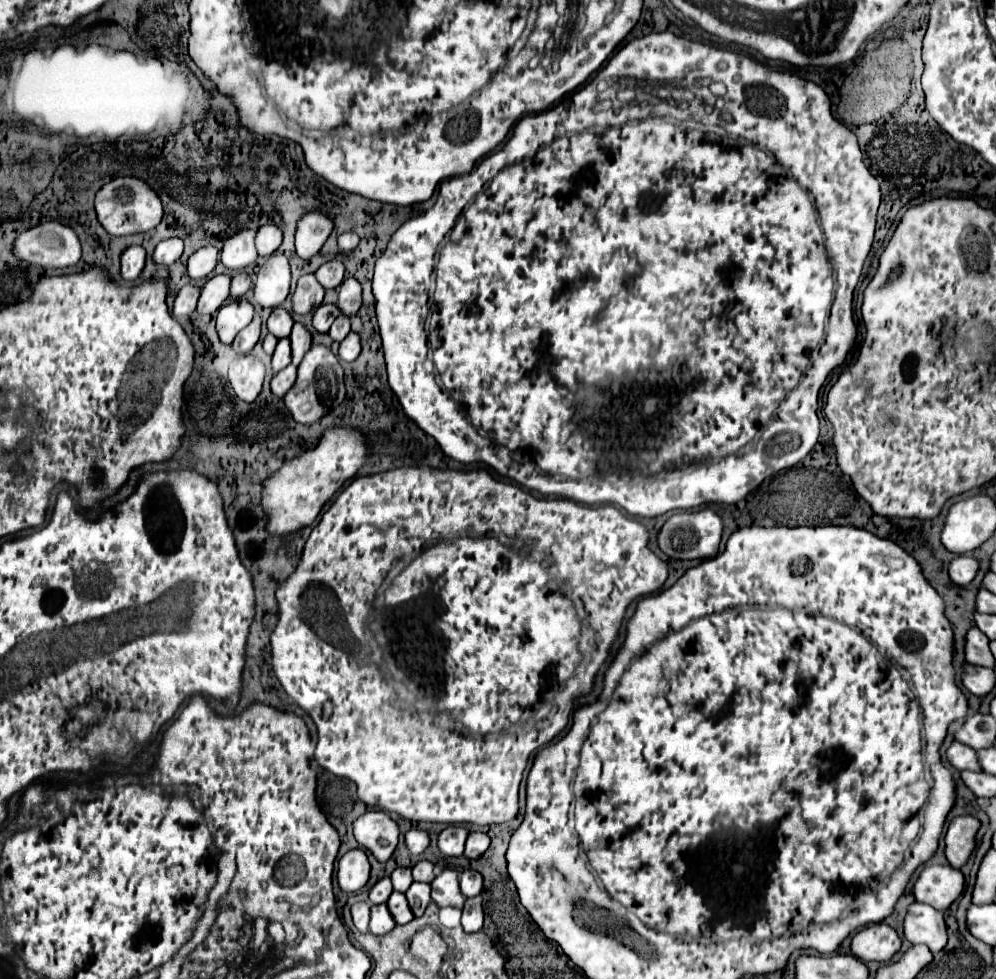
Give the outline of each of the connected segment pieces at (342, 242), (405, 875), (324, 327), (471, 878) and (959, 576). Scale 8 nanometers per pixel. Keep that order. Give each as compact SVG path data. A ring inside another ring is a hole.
M345 232L345 234L341 234L341 236L337 238L337 246L339 246L343 252L353 250L357 244L359 244L359 236L353 234L353 232Z
M397 868L393 874L391 874L391 880L393 880L393 888L397 892L407 892L407 888L411 886L413 878L411 878L411 868Z
M321 304L313 312L313 328L321 334L327 334L337 316L339 316L339 310L335 308L335 304Z
M465 870L461 874L461 892L463 896L477 896L481 892L481 886L483 886L483 876L475 870Z
M955 556L951 562L949 562L949 578L963 586L963 584L969 584L973 578L975 578L975 572L979 568L979 562L971 556Z

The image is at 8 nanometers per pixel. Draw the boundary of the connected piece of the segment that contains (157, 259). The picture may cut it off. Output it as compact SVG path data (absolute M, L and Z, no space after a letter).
M167 238L157 244L153 252L153 262L161 266L171 266L175 264L183 254L183 240L181 238Z

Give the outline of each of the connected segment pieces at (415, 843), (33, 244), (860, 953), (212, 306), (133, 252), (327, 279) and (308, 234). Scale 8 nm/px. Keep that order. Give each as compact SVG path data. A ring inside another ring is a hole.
M409 830L405 834L405 844L411 854L423 854L429 846L429 834L425 830Z
M45 222L23 232L15 242L15 254L37 266L69 268L81 260L81 242L71 226Z
M885 922L869 924L851 938L851 952L863 962L887 962L901 948L897 932Z
M217 274L205 282L201 288L201 298L197 312L199 314L213 314L223 306L223 302L229 298L229 282L231 278L227 274Z
M131 246L121 256L121 278L133 282L145 266L145 250L141 246Z
M331 260L331 262L325 262L315 272L315 278L323 288L337 288L343 282L343 274L345 274L345 266L339 260Z
M309 212L307 216L303 216L295 234L297 256L303 260L313 258L325 244L331 230L333 230L333 222L321 212Z

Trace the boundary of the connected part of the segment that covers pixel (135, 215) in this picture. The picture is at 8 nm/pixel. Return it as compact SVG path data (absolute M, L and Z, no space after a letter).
M115 178L113 182L105 184L95 196L95 210L101 226L113 236L129 236L153 230L163 218L159 196L137 178Z

